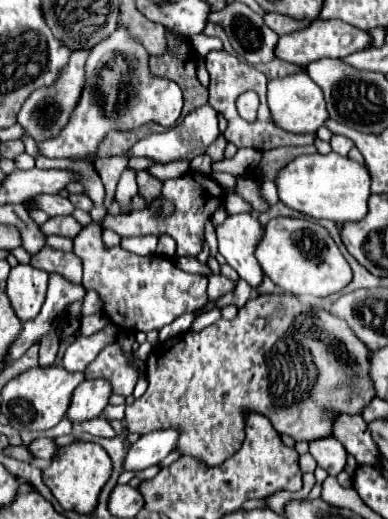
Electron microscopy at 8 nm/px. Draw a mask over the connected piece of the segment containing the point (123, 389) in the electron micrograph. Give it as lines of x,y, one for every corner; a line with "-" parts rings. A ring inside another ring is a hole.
105,346
99,356
87,366
85,378
107,378
113,384
115,394
129,396
137,384
137,372
127,364
125,352
119,346

